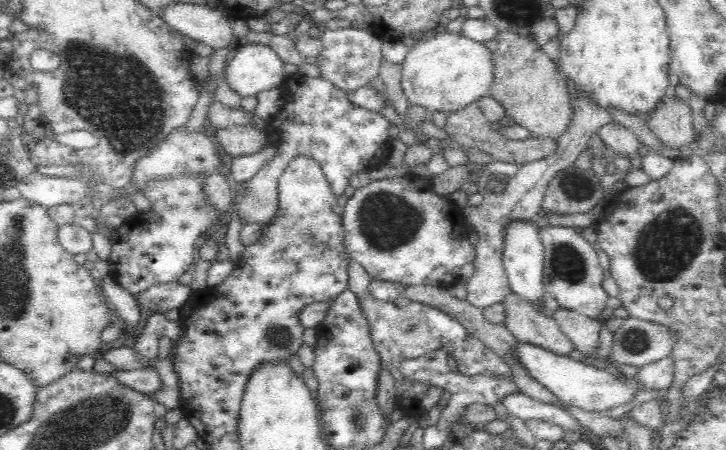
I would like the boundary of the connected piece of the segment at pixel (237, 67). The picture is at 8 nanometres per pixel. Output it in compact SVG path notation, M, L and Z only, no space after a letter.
M244 41L230 56L225 69L229 86L245 97L260 90L282 87L287 77L282 66L284 62L268 44Z

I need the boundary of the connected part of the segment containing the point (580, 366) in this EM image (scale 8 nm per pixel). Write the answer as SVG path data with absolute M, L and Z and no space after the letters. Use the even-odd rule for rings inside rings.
M514 340L506 352L507 362L511 368L518 367L536 384L543 387L555 398L556 405L565 409L578 409L584 412L603 414L608 409L619 407L631 401L636 391L635 386L623 386L608 375L606 369L586 365L570 357L563 357L546 347L532 342Z

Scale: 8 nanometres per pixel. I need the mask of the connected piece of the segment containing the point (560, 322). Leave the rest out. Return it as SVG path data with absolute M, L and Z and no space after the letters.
M559 306L557 310L554 310L552 318L584 356L588 354L586 350L590 350L596 344L601 326L597 319L590 318L577 310L570 310L565 306Z

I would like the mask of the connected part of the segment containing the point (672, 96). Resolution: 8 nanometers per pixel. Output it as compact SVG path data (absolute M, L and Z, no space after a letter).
M676 82L668 85L668 92L658 104L652 116L647 119L649 129L660 137L667 146L682 146L693 144L692 125L693 110L687 102L676 96Z

